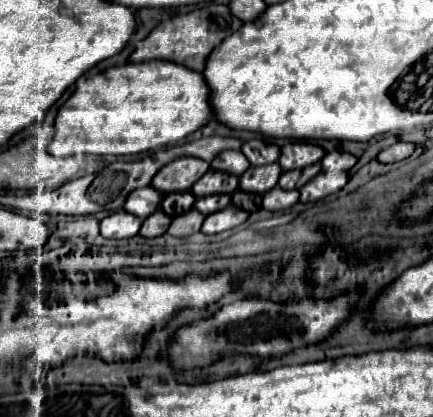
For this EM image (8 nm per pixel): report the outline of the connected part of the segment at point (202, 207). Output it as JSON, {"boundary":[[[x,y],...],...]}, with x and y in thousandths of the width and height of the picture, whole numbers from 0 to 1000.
{"boundary":[[[490,465],[490,470],[471,470],[471,475],[457,475],[448,499],[462,504],[471,518],[490,513],[490,508],[503,508],[513,499],[522,499],[531,489],[531,470],[527,465]]]}

